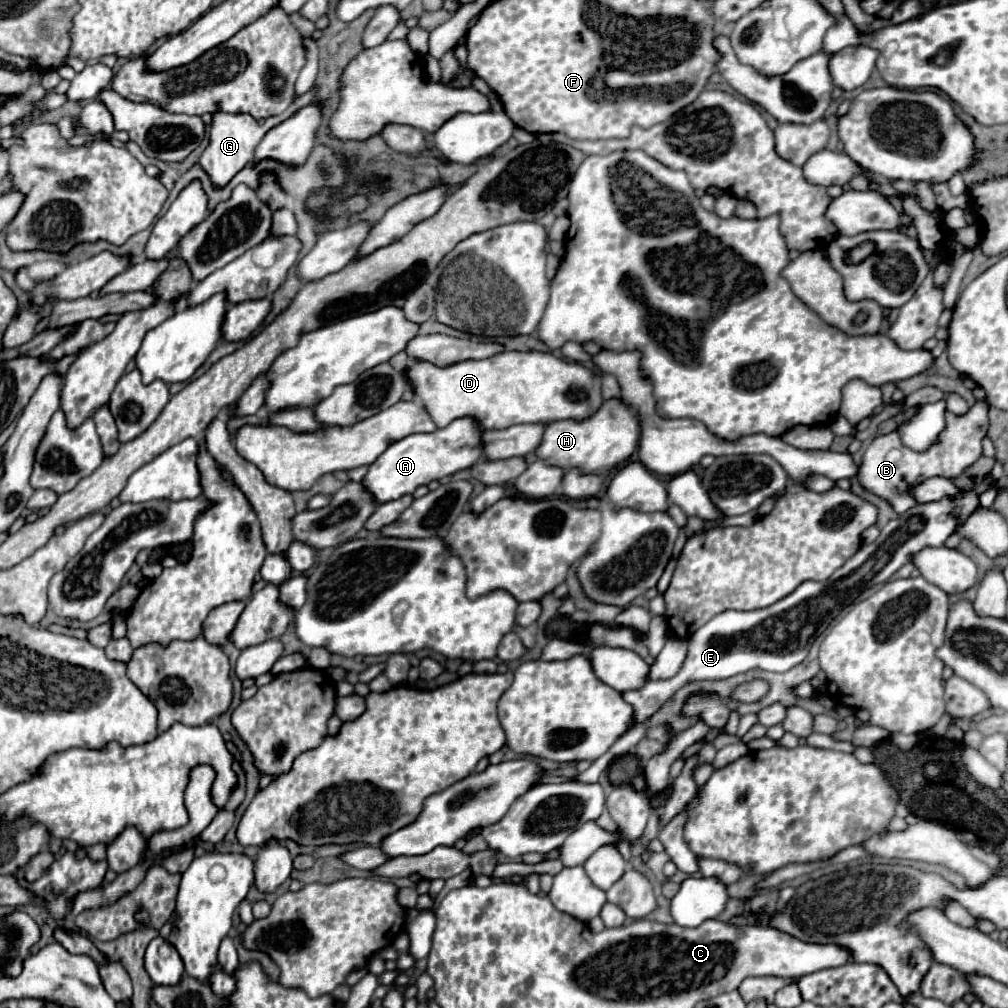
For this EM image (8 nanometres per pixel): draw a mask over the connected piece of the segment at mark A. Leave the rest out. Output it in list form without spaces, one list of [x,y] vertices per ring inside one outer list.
[[[461,417],[433,433],[409,435],[397,443],[391,443],[387,451],[381,453],[375,463],[369,465],[369,473],[363,483],[379,503],[411,495],[419,485],[429,485],[429,481],[433,479],[443,479],[481,461],[485,455],[483,433],[485,431],[477,419]]]

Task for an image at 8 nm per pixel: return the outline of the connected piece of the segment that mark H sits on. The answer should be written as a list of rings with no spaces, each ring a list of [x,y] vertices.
[[[607,399],[603,405],[585,419],[563,419],[553,421],[545,429],[541,447],[537,447],[537,457],[545,463],[559,465],[563,469],[579,467],[585,473],[603,473],[619,463],[625,463],[635,451],[639,441],[639,419],[631,405],[621,399]]]

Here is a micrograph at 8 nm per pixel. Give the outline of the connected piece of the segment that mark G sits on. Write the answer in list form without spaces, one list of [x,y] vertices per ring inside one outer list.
[[[311,89],[305,93],[305,95],[297,97],[283,114],[272,116],[266,119],[264,123],[259,123],[259,121],[257,121],[255,117],[251,117],[249,113],[223,113],[221,109],[213,111],[213,113],[211,113],[211,125],[209,125],[209,133],[211,133],[211,135],[209,135],[209,145],[207,145],[207,149],[203,151],[203,155],[199,157],[201,167],[209,173],[209,177],[213,179],[213,183],[215,183],[217,187],[227,185],[227,183],[231,181],[231,177],[233,177],[237,171],[241,171],[241,169],[247,165],[247,161],[253,157],[255,147],[261,143],[263,135],[265,135],[269,129],[289,118],[295,111],[301,109],[301,107],[310,104],[316,95],[317,89]]]

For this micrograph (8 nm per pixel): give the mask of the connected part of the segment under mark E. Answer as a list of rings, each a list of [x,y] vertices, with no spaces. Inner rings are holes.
[[[961,491],[955,499],[941,499],[937,503],[923,503],[923,505],[915,505],[913,509],[909,509],[907,513],[903,513],[903,517],[897,517],[893,521],[889,521],[883,529],[881,535],[877,537],[877,541],[863,545],[843,567],[839,567],[829,579],[825,581],[803,581],[793,593],[789,593],[787,597],[779,599],[777,603],[765,607],[765,609],[757,609],[757,611],[723,611],[719,615],[715,615],[709,623],[705,623],[703,627],[699,627],[691,637],[689,637],[689,651],[687,651],[687,659],[681,667],[681,671],[667,681],[647,681],[641,689],[633,689],[623,693],[623,699],[627,703],[633,705],[635,715],[637,715],[637,723],[649,719],[655,711],[659,711],[659,707],[685,683],[689,681],[703,681],[703,679],[727,679],[739,673],[745,673],[749,669],[763,669],[763,671],[789,671],[791,667],[799,665],[807,653],[809,647],[813,645],[813,641],[827,629],[827,625],[841,613],[843,607],[851,605],[865,589],[871,589],[873,585],[885,583],[887,579],[891,579],[891,575],[903,567],[905,563],[911,561],[913,555],[917,555],[921,549],[925,547],[941,547],[945,543],[945,539],[955,531],[955,527],[973,511],[973,507],[979,505],[977,493],[975,491]]]

